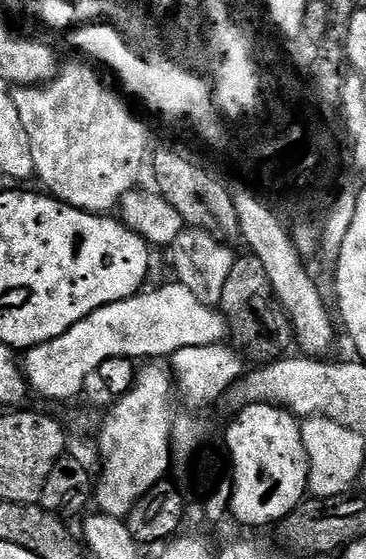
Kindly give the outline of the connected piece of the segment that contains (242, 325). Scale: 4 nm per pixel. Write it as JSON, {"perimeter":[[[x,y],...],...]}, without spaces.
{"perimeter":[[[252,254],[245,255],[239,255],[235,259],[234,268],[224,285],[220,311],[226,317],[229,339],[234,339],[233,347],[247,361],[255,360],[253,363],[261,366],[281,360],[291,351],[289,348],[290,344],[292,348],[292,325],[272,290],[262,263]]]}

